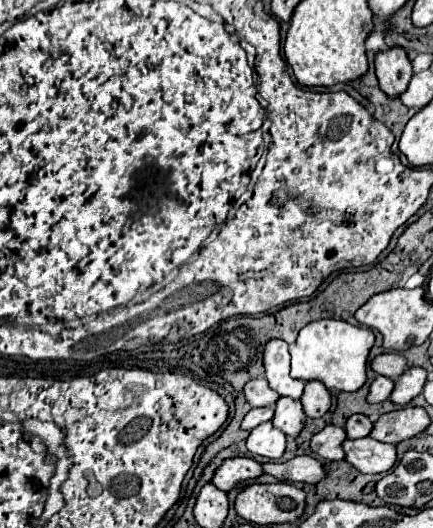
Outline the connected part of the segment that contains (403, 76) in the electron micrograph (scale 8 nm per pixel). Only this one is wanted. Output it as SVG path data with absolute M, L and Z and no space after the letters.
M391 46L375 54L375 74L379 86L387 96L399 96L407 90L407 84L413 76L413 66L407 58L407 50L401 46Z

